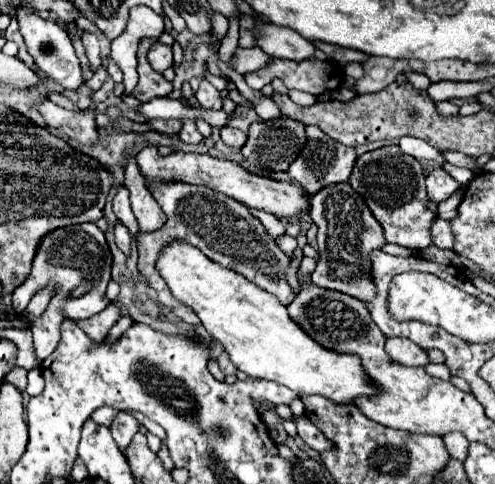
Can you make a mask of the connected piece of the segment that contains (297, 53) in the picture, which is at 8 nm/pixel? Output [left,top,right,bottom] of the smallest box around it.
[254,24,316,60]

